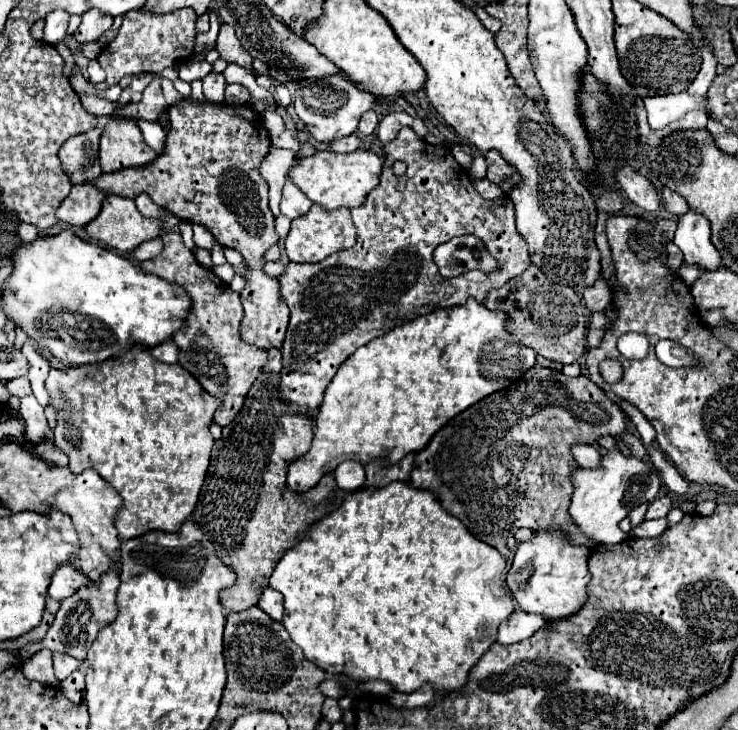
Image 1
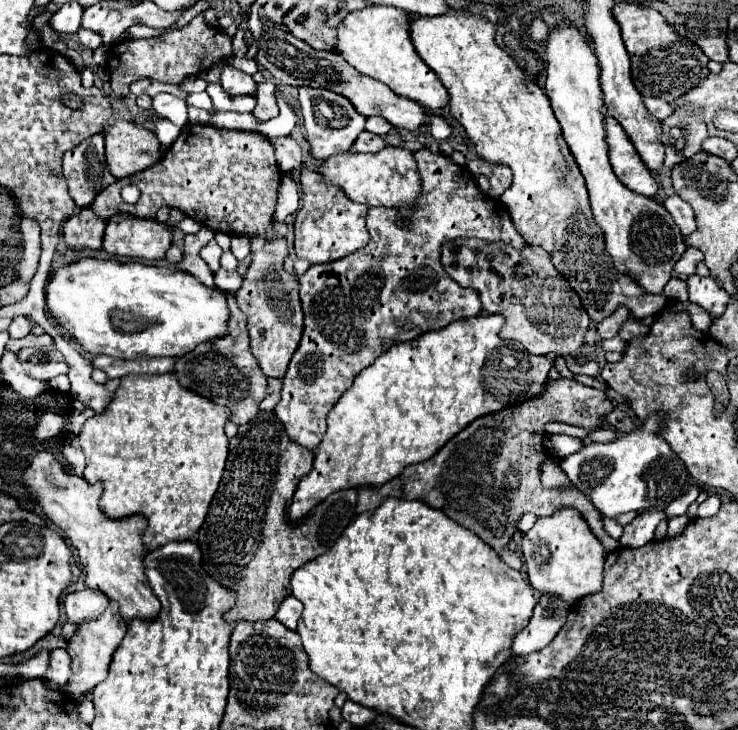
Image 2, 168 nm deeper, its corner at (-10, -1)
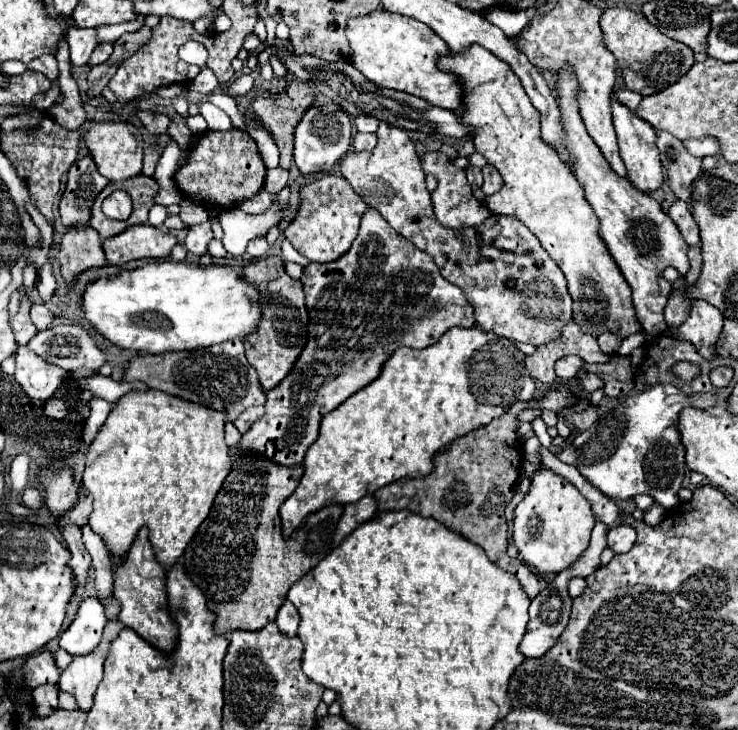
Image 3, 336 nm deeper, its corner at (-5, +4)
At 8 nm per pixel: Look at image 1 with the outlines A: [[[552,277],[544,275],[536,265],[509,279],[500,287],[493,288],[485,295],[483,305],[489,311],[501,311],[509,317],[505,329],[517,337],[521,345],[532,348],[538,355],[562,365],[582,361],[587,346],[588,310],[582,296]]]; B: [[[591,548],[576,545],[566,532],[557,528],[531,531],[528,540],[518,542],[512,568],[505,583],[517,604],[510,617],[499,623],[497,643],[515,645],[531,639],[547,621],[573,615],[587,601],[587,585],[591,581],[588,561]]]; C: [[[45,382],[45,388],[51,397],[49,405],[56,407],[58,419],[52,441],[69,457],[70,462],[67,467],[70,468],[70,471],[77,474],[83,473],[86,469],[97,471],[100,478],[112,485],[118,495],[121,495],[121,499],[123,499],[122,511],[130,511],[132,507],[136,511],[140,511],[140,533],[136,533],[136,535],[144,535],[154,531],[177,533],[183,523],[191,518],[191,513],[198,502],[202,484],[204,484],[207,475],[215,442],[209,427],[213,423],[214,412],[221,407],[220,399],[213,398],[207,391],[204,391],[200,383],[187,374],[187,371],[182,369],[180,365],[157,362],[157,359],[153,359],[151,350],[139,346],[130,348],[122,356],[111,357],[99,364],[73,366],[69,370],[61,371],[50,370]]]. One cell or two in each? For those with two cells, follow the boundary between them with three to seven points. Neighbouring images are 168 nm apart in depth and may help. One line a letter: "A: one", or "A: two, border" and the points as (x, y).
A: one
B: two, border (517, 608), (536, 612), (547, 620)
C: one

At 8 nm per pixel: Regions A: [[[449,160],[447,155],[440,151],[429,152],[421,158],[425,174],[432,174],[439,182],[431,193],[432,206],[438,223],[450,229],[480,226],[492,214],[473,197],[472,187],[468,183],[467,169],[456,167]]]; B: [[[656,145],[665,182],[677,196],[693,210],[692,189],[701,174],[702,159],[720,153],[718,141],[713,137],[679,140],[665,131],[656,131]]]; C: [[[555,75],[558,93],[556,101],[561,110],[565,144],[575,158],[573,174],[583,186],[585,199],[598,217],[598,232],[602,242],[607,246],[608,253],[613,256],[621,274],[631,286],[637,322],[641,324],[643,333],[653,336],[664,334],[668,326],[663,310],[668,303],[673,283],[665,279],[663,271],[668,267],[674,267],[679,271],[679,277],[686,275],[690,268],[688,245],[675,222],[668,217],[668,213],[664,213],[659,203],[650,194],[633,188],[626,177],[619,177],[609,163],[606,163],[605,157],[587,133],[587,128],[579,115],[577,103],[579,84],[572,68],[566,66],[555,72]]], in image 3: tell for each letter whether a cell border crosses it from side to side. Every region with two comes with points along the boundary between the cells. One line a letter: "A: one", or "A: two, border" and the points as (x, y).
A: one
B: two, border (683, 141), (684, 147), (701, 160)
C: one

